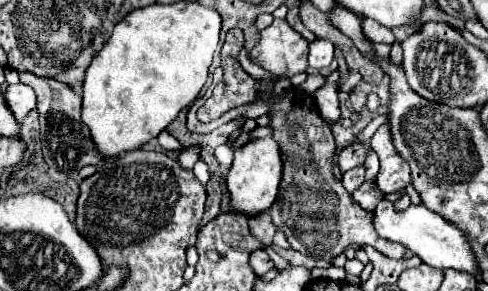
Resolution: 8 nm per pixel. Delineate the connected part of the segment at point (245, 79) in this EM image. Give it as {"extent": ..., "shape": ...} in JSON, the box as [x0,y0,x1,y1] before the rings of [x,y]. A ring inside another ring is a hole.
{"extent":[197,28,261,122],"shape":[[[233,28],[227,32],[225,44],[221,48],[221,66],[225,70],[223,80],[213,88],[213,94],[205,100],[205,104],[197,110],[197,118],[201,122],[211,122],[217,114],[225,114],[227,110],[253,102],[261,86],[253,80],[243,66],[239,64],[239,52],[243,48],[243,32]]]}

